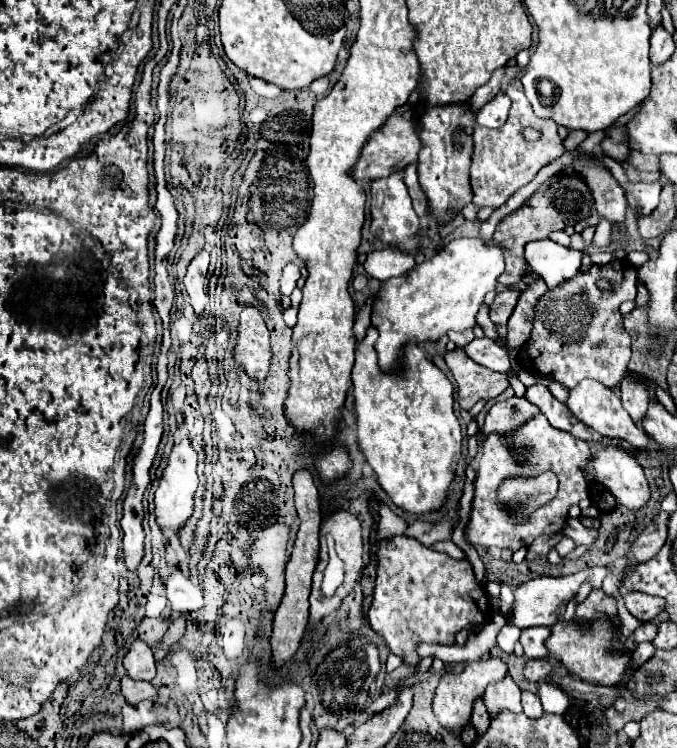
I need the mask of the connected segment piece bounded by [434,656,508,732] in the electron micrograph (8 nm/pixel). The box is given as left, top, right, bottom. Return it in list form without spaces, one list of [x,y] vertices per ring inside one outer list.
[[[488,656],[488,658],[480,658],[480,660],[470,660],[470,662],[462,662],[464,668],[460,674],[454,672],[446,672],[440,678],[440,684],[436,688],[436,696],[434,696],[434,714],[440,720],[442,726],[446,726],[448,730],[460,732],[462,726],[466,726],[466,722],[470,720],[470,712],[472,712],[472,704],[478,696],[484,694],[484,688],[492,682],[492,680],[502,680],[508,672],[506,664],[500,658]]]

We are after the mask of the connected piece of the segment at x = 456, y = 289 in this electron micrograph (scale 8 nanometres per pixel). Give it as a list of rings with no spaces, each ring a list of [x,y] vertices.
[[[456,238],[448,242],[434,258],[422,262],[406,276],[390,278],[382,284],[378,300],[372,308],[372,324],[380,336],[376,352],[382,368],[396,368],[402,346],[410,340],[438,340],[448,330],[466,330],[476,326],[476,312],[484,296],[496,288],[498,276],[504,272],[504,252],[480,238]]]

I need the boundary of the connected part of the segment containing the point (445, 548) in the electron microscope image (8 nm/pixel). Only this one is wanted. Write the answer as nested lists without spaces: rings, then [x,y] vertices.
[[[444,540],[444,542],[438,542],[438,544],[434,544],[432,546],[432,550],[436,550],[436,552],[444,552],[444,554],[448,554],[450,558],[454,558],[454,560],[460,560],[464,554],[462,554],[462,550],[452,542],[452,540]]]

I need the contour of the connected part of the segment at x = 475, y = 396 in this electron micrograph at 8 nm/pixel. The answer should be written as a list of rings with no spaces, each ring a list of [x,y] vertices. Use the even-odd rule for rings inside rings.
[[[462,348],[446,352],[444,360],[454,374],[462,410],[470,410],[478,400],[494,400],[508,388],[508,378],[504,374],[476,364]]]

